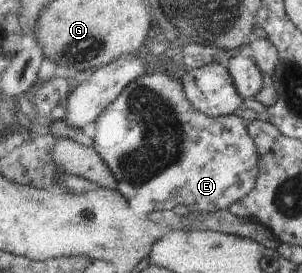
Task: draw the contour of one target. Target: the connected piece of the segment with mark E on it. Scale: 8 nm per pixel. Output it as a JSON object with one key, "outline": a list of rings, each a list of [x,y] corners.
{"outline":[[[149,73],[128,86],[104,112],[91,131],[95,148],[108,162],[120,182],[119,190],[128,198],[138,215],[172,210],[186,205],[194,214],[230,210],[234,203],[248,197],[260,175],[260,152],[242,114],[212,117],[190,103],[182,79],[167,73]]]}

